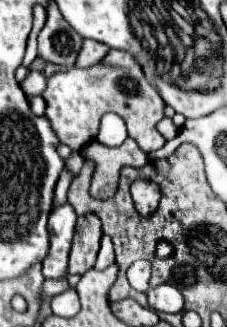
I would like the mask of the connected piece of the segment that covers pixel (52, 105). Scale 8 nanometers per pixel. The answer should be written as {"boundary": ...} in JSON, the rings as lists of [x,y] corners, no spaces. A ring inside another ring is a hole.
{"boundary":[[[112,49],[100,65],[78,69],[72,67],[64,73],[56,73],[48,79],[48,89],[42,93],[46,99],[46,117],[52,121],[52,129],[60,137],[60,141],[74,149],[74,155],[66,161],[66,167],[76,175],[80,171],[80,155],[78,151],[88,145],[98,135],[100,119],[104,113],[114,111],[120,115],[130,129],[128,137],[134,139],[146,153],[157,151],[166,143],[158,131],[156,123],[164,115],[164,101],[158,97],[158,91],[146,81],[140,65],[128,51]]]}

